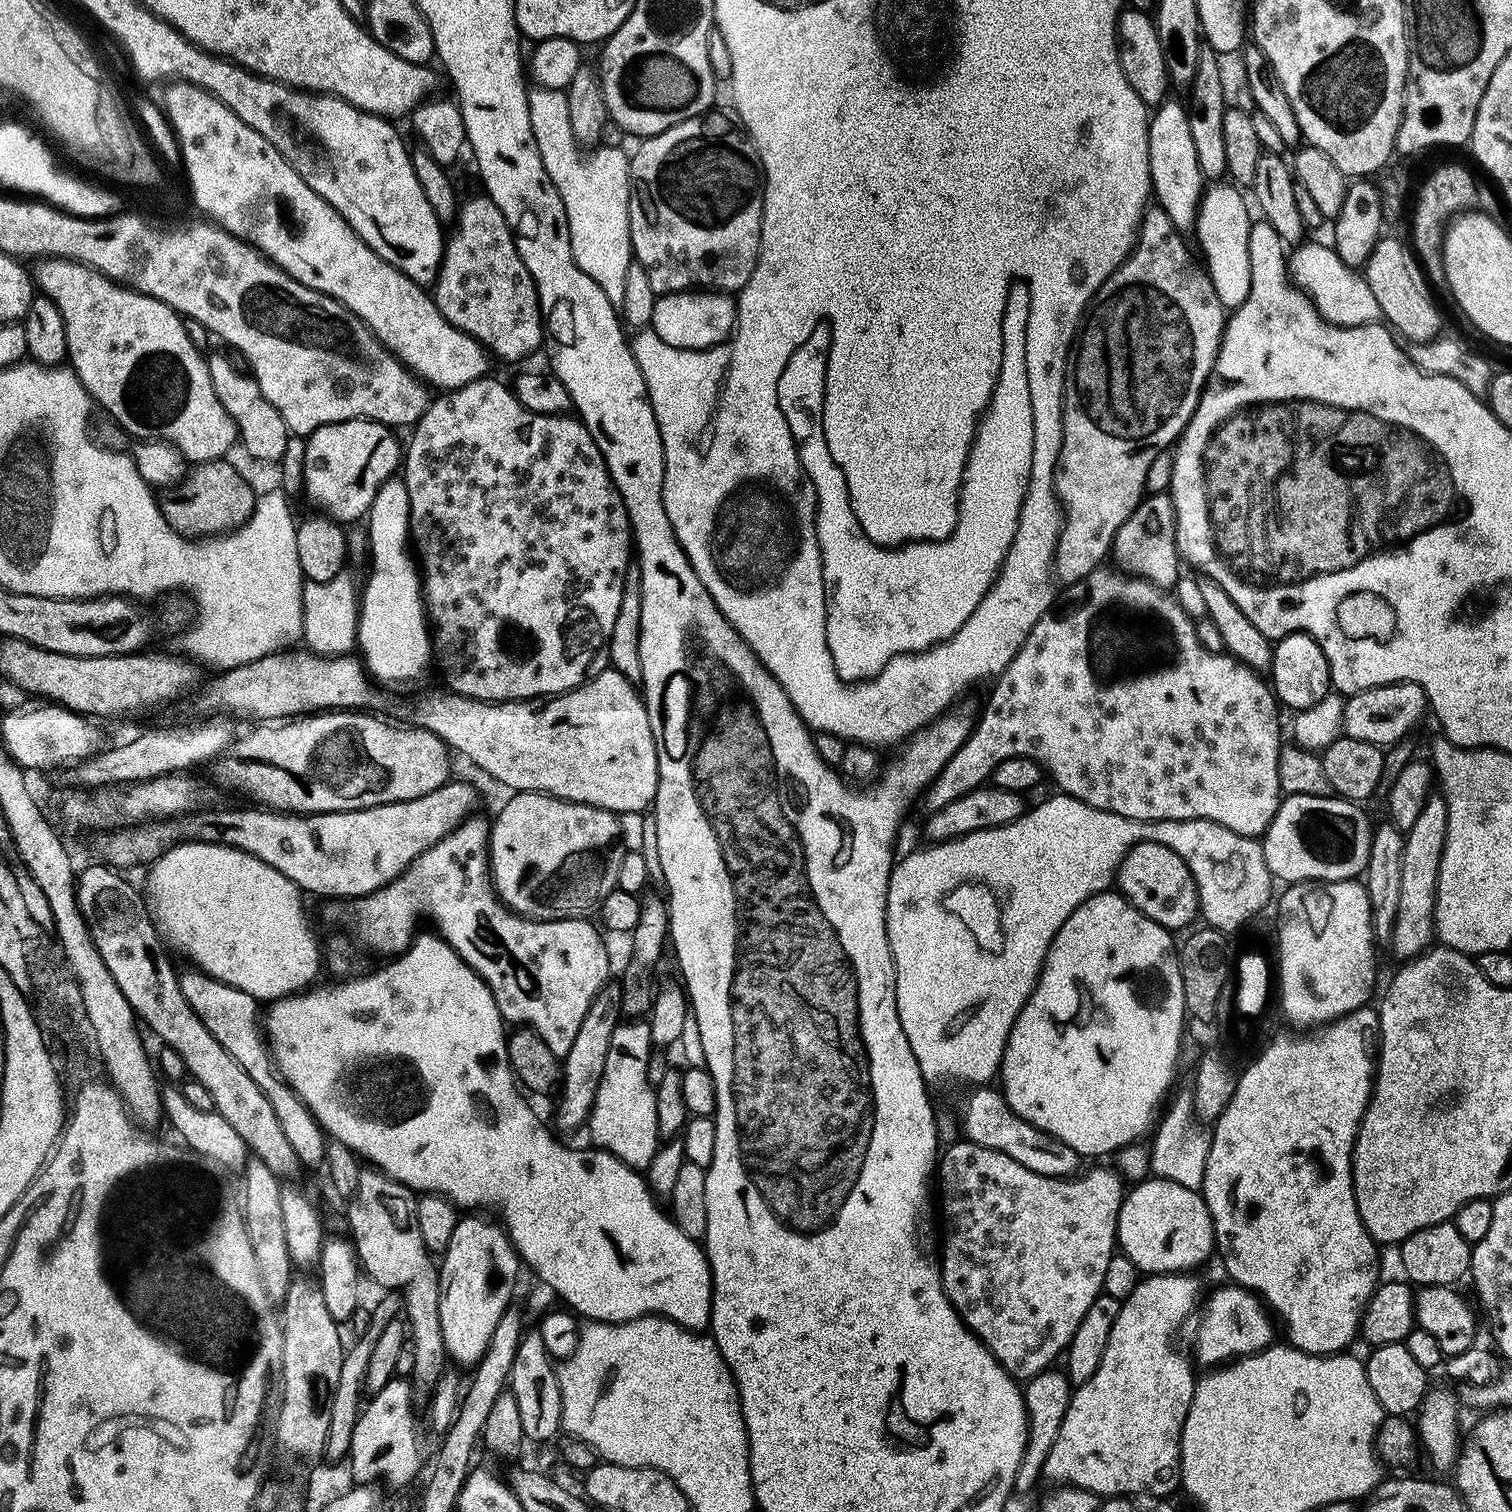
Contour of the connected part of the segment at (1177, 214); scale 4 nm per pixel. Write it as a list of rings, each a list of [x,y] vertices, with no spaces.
[[[1175,98],[1165,100],[1151,117],[1148,125],[1148,161],[1152,175],[1152,192],[1158,206],[1168,215],[1170,222],[1174,222],[1176,229],[1191,229],[1196,223],[1200,198],[1206,191],[1206,177],[1200,171],[1198,150],[1194,150],[1188,109]]]

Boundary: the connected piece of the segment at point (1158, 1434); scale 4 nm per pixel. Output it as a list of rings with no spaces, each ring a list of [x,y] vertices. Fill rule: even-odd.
[[[1148,1274],[1137,1283],[1136,1289],[1121,1303],[1120,1313],[1114,1322],[1114,1330],[1110,1330],[1110,1342],[1106,1342],[1106,1354],[1102,1354],[1102,1362],[1098,1362],[1098,1370],[1094,1370],[1092,1377],[1085,1384],[1079,1385],[1073,1391],[1072,1401],[1068,1404],[1066,1418],[1062,1418],[1062,1426],[1058,1430],[1058,1438],[1054,1438],[1054,1446],[1050,1446],[1050,1454],[1044,1463],[1043,1475],[1048,1476],[1060,1486],[1083,1488],[1086,1492],[1094,1492],[1101,1498],[1137,1498],[1143,1492],[1157,1492],[1157,1497],[1164,1498],[1168,1492],[1168,1483],[1177,1479],[1180,1470],[1180,1435],[1186,1422],[1186,1414],[1192,1405],[1196,1393],[1197,1373],[1192,1373],[1193,1361],[1180,1352],[1176,1345],[1176,1335],[1180,1327],[1188,1320],[1192,1311],[1197,1311],[1201,1303],[1200,1280],[1196,1274]]]

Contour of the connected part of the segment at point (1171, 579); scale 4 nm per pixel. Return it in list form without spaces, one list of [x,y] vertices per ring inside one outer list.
[[[1148,494],[1141,499],[1139,506],[1132,511],[1130,518],[1122,522],[1112,543],[1111,555],[1127,575],[1141,580],[1149,580],[1162,589],[1175,589],[1182,576],[1182,561],[1176,550],[1176,511],[1171,495]]]

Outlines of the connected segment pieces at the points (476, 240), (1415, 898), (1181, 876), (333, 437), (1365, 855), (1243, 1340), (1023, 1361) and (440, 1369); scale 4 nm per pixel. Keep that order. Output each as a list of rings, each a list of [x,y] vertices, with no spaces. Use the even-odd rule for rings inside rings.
[[[479,195],[480,196],[472,196],[465,204],[463,201],[463,203],[459,205],[454,221],[454,227],[456,227],[456,229],[450,232],[450,235],[447,237],[444,245],[444,255],[438,265],[438,275],[434,280],[434,289],[436,288],[436,292],[434,291],[434,299],[440,313],[442,313],[458,331],[464,332],[467,336],[473,336],[479,344],[484,345],[485,349],[487,349],[493,357],[501,356],[504,360],[520,360],[523,356],[530,355],[531,352],[539,346],[540,340],[542,344],[546,336],[544,321],[540,314],[540,295],[538,294],[536,283],[530,274],[530,270],[526,270],[526,262],[522,262],[522,258],[518,254],[516,243],[512,237],[512,231],[508,228],[508,223],[502,214],[502,210],[498,210],[498,206],[494,206],[494,202],[488,195]]]
[[[1432,794],[1425,799],[1414,826],[1406,830],[1402,854],[1402,894],[1398,902],[1396,925],[1392,927],[1390,945],[1403,958],[1415,958],[1434,940],[1434,911],[1436,907],[1436,875],[1448,829],[1448,803],[1443,795]]]
[[[1145,840],[1143,844],[1133,846],[1120,863],[1115,883],[1120,884],[1119,895],[1129,900],[1146,918],[1158,922],[1163,928],[1187,929],[1189,927],[1187,924],[1192,919],[1197,919],[1200,910],[1200,892],[1196,889],[1196,883],[1186,862],[1182,862],[1182,858],[1178,858],[1178,854],[1170,850],[1170,846],[1162,846],[1154,840]]]
[[[363,418],[346,420],[337,424],[323,424],[320,428],[315,428],[311,436],[307,437],[304,445],[303,495],[308,495],[320,507],[317,509],[323,510],[341,525],[348,526],[367,517],[377,490],[395,473],[392,471],[395,468],[397,471],[402,464],[402,444],[401,441],[400,444],[396,441],[396,436],[392,432],[395,431],[387,424]]]
[[[1335,794],[1285,795],[1262,837],[1264,861],[1273,877],[1288,880],[1284,882],[1327,882],[1363,873],[1370,858],[1374,824],[1360,808],[1359,803]]]
[[[1239,1286],[1220,1288],[1202,1304],[1204,1317],[1200,1320],[1200,1329],[1196,1332],[1196,1356],[1208,1366],[1221,1362],[1232,1362],[1241,1356],[1250,1356],[1264,1351],[1273,1343],[1272,1320],[1269,1309],[1262,1303],[1261,1297]]]
[[[960,1138],[957,1144],[943,1149],[938,1160],[938,1180],[940,1176],[940,1204],[944,1207],[944,1224],[948,1233],[942,1236],[942,1259],[940,1277],[944,1283],[944,1292],[948,1300],[956,1307],[956,1312],[964,1319],[964,1324],[994,1354],[994,1358],[1017,1381],[1027,1382],[1040,1372],[1049,1371],[1056,1359],[1061,1359],[1068,1343],[1074,1338],[1074,1330],[1078,1330],[1078,1322],[1086,1318],[1086,1310],[1104,1291],[1106,1266],[1110,1266],[1110,1258],[1117,1251],[1116,1219],[1126,1195],[1126,1184],[1119,1172],[1108,1168],[1092,1168],[1088,1173],[1073,1175],[1071,1178],[1046,1177],[1036,1174],[1022,1162],[1014,1162],[1010,1154],[1002,1154],[998,1150],[990,1150],[981,1144],[974,1144],[967,1138]]]
[[[364,1168],[359,1174],[356,1192],[349,1201],[348,1224],[357,1261],[367,1277],[379,1282],[387,1290],[402,1290],[404,1295],[404,1318],[408,1329],[408,1338],[414,1350],[414,1368],[411,1377],[416,1382],[440,1383],[448,1360],[444,1348],[440,1318],[440,1278],[437,1265],[432,1264],[433,1257],[422,1242],[421,1231],[417,1220],[417,1197],[412,1189],[404,1184],[391,1180],[379,1169]]]

